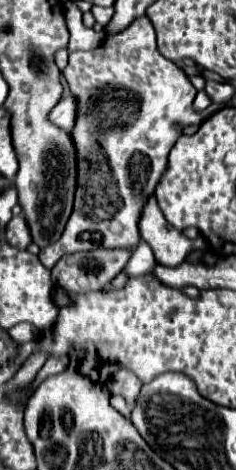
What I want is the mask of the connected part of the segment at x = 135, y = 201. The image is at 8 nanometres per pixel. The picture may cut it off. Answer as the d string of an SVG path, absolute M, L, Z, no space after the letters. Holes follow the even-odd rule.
M147 16L137 18L127 30L115 36L107 36L95 50L69 54L69 64L63 74L69 82L71 92L79 100L77 124L71 130L77 146L77 192L75 208L63 236L39 252L39 260L45 268L53 268L61 256L79 250L135 248L139 242L137 220L141 208L165 172L167 154L181 136L181 128L189 124L201 124L205 118L209 118L209 110L195 112L191 108L197 90L189 82L183 68L159 54L155 44L155 30ZM83 232L97 232L101 234L101 240L81 240Z

